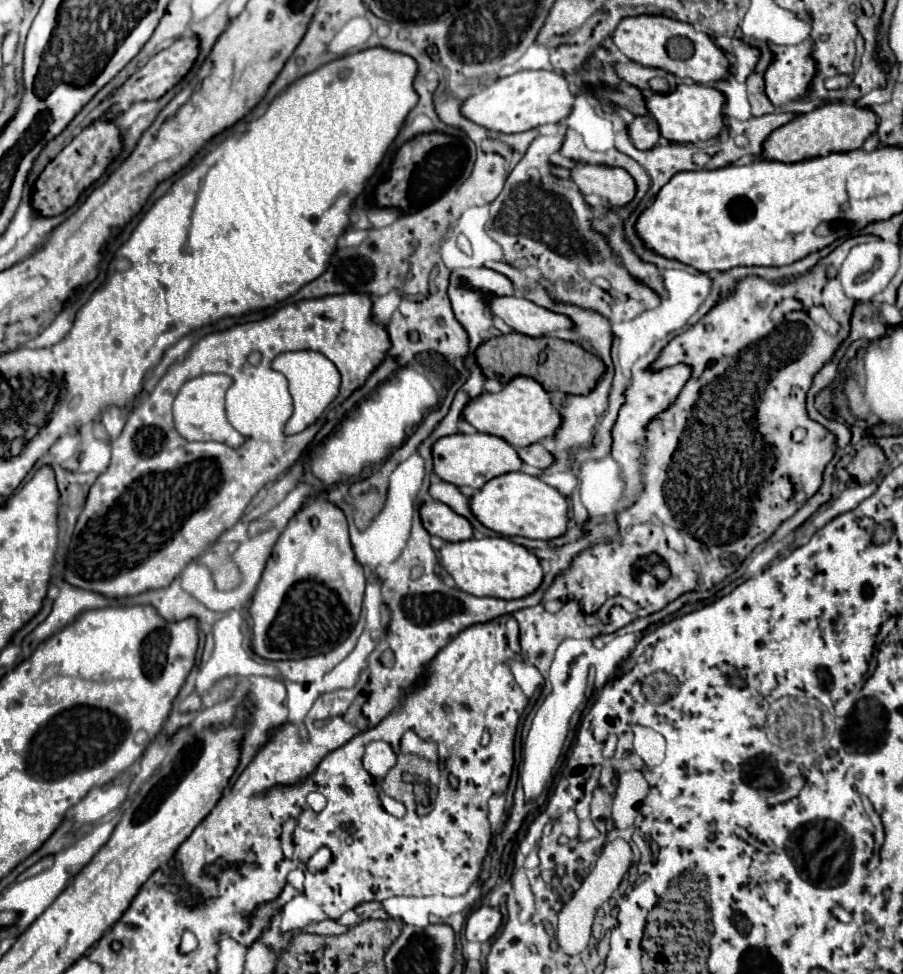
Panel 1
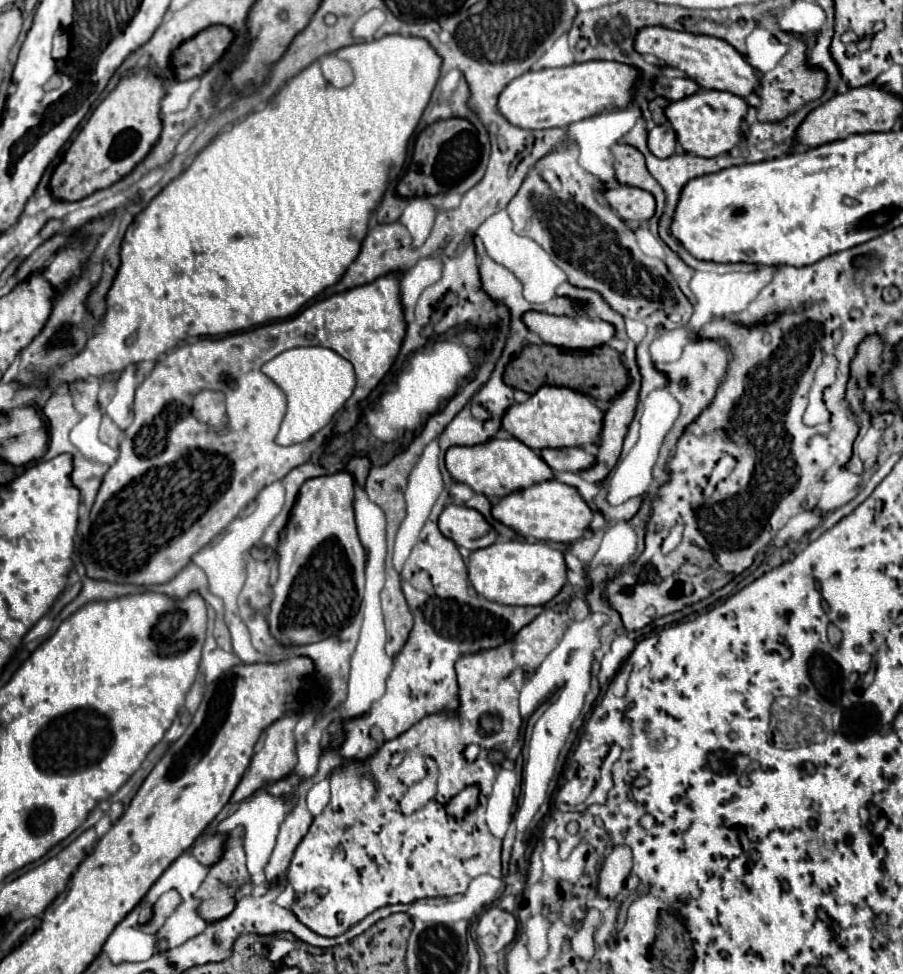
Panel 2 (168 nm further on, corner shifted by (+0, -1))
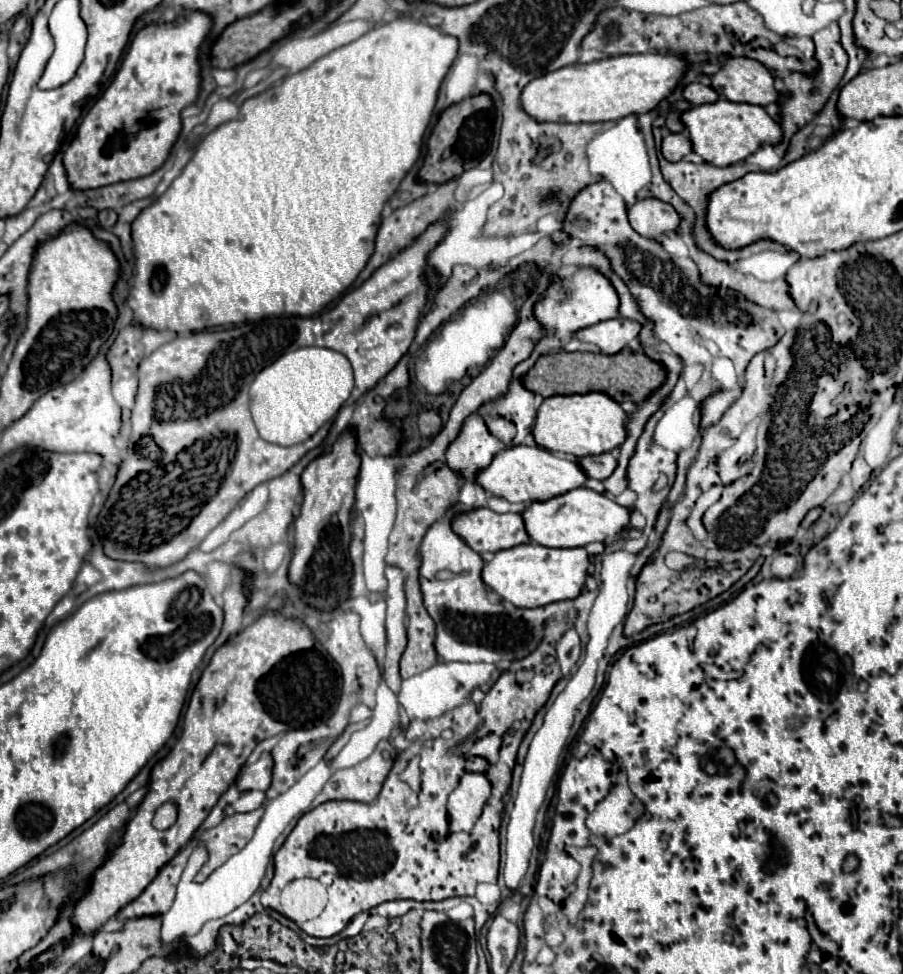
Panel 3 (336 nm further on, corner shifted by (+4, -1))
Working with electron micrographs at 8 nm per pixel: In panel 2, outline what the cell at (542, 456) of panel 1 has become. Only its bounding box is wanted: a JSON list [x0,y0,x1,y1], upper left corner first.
[541,447,597,473]

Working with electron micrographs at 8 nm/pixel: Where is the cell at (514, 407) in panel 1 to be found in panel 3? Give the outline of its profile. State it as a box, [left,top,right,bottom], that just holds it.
[531,393,627,457]

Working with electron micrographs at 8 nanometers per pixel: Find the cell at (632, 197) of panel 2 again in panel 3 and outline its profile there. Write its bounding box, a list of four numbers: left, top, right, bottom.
[627,199,679,239]

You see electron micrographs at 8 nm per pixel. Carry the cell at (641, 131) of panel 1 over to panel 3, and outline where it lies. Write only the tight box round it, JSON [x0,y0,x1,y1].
[661,131,691,161]

